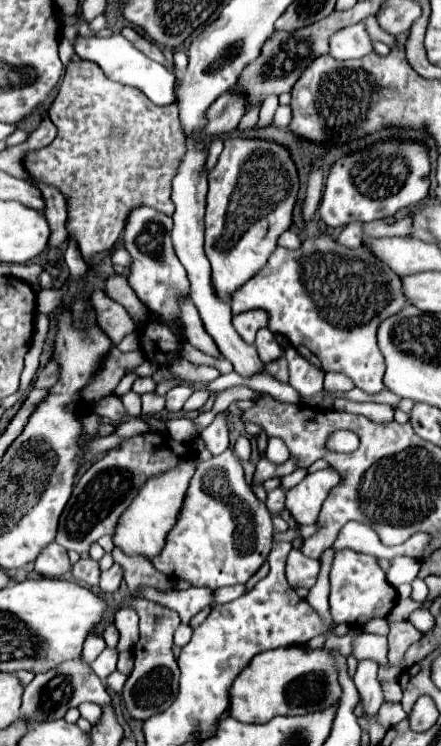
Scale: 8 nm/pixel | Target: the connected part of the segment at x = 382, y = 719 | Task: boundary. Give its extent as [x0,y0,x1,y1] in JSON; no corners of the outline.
[379,702,407,730]

